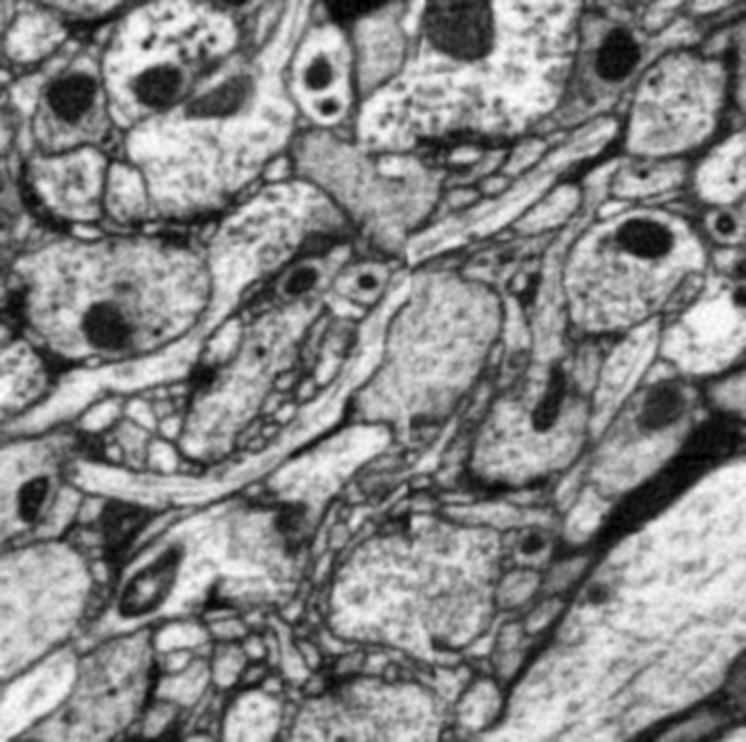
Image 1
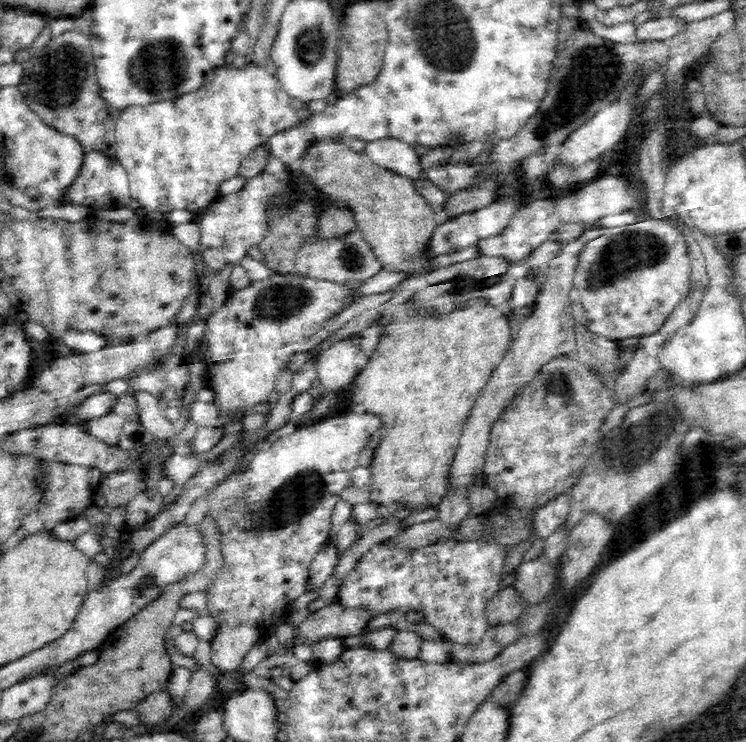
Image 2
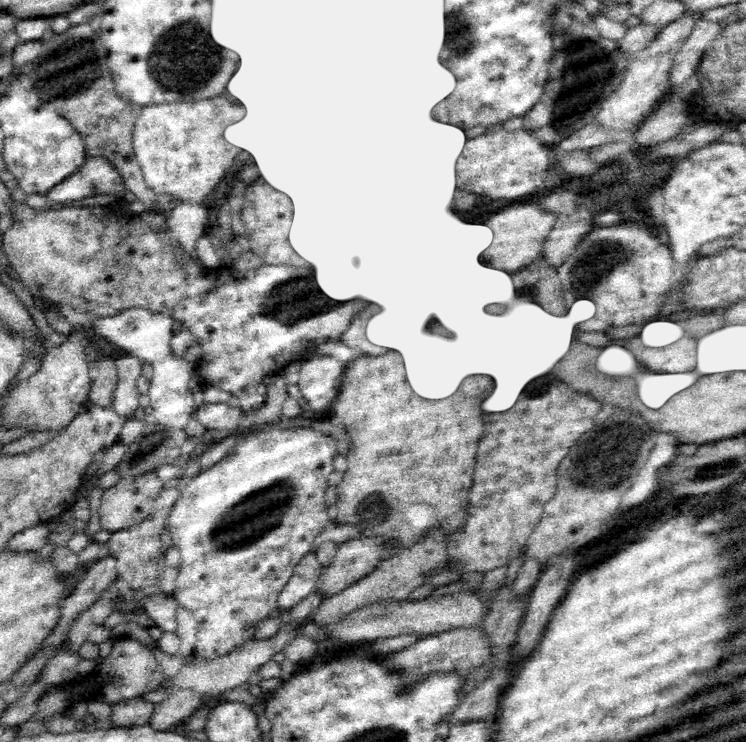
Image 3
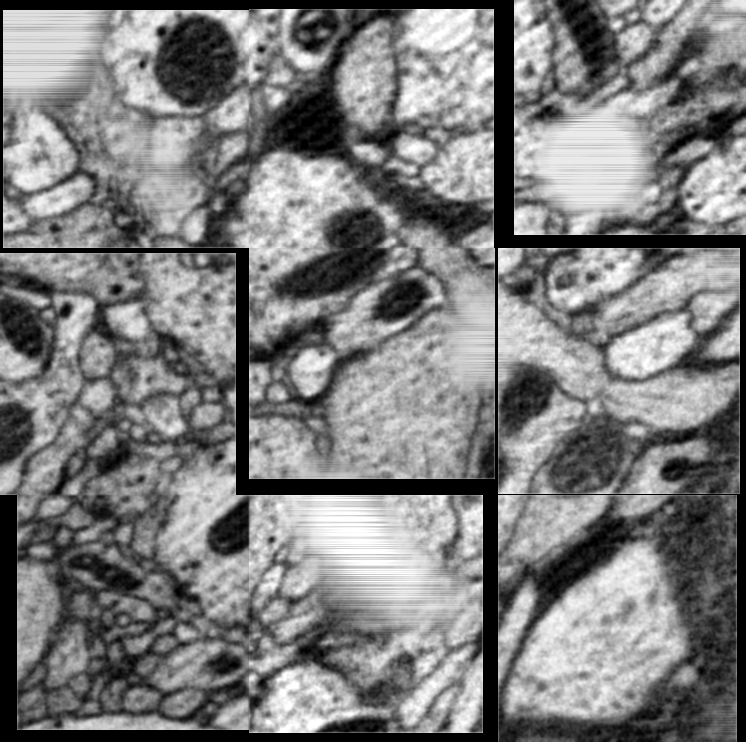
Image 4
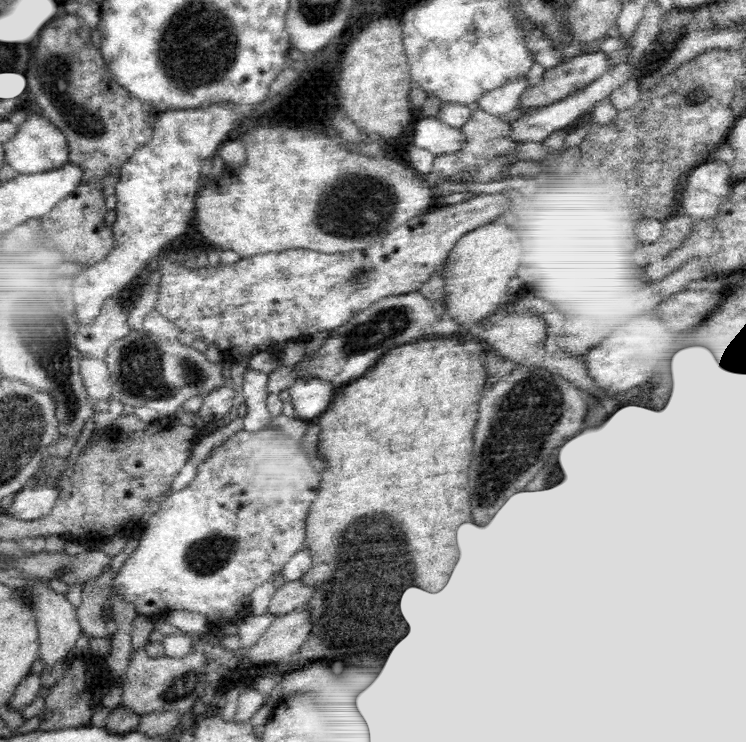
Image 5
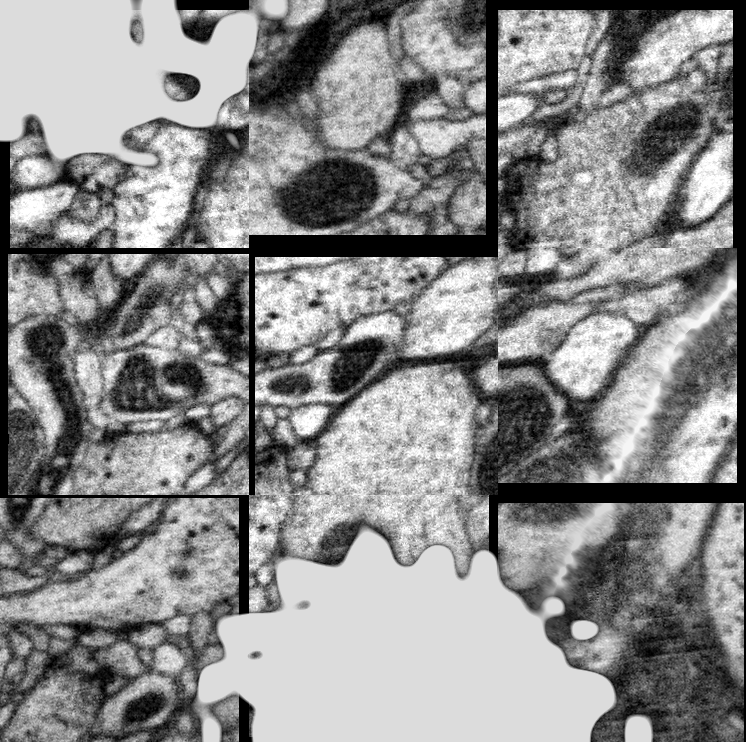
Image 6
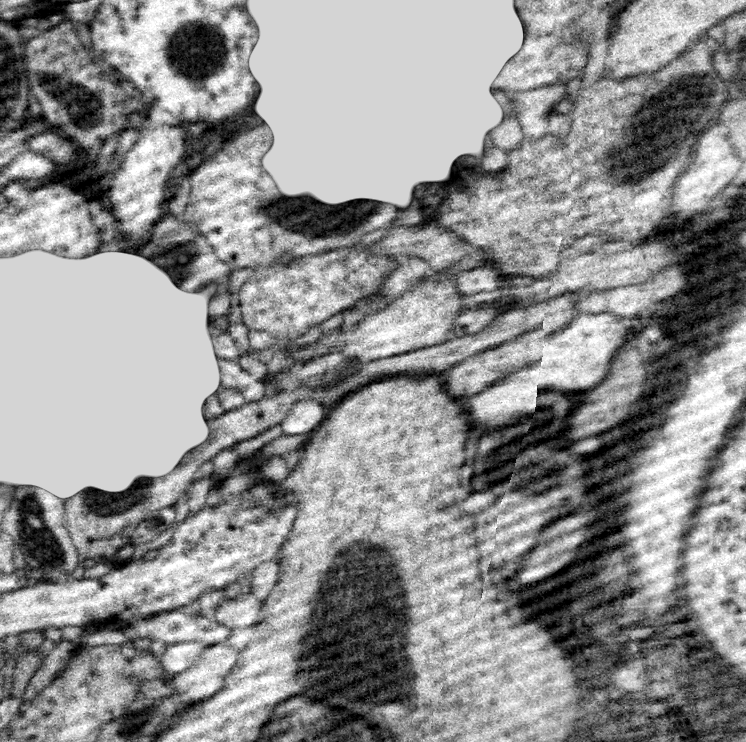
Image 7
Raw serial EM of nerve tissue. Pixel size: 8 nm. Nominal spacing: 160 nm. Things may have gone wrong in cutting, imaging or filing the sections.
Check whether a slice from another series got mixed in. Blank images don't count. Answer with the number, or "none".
none

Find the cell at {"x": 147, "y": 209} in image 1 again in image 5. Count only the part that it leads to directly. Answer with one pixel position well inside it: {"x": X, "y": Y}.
{"x": 5, "y": 205}

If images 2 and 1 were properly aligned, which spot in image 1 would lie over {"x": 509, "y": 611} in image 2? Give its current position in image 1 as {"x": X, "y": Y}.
{"x": 497, "y": 600}

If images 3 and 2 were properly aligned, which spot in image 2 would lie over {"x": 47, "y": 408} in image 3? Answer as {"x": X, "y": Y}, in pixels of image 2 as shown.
{"x": 59, "y": 405}

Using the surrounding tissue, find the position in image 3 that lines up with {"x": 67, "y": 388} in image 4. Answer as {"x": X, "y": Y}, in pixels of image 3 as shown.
{"x": 80, "y": 383}

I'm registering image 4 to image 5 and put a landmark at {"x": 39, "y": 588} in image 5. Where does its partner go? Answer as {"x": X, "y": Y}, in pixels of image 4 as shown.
{"x": 55, "y": 575}

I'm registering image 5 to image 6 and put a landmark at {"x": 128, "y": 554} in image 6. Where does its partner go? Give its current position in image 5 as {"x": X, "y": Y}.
{"x": 143, "y": 544}

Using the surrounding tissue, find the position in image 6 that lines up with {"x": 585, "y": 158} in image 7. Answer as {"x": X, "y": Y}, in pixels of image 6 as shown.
{"x": 564, "y": 187}

